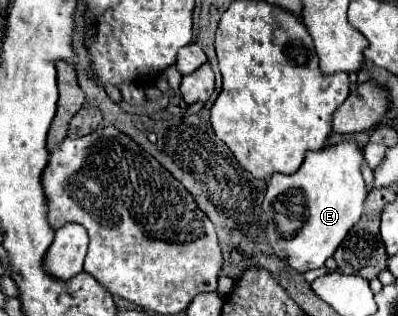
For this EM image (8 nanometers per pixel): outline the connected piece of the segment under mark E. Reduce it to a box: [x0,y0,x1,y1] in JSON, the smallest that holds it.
[262,141,368,273]

